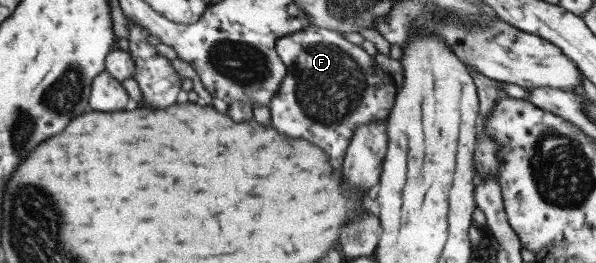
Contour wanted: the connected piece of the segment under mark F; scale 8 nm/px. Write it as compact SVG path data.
M310 26L278 39L275 49L286 68L286 75L269 106L274 128L286 136L304 138L312 144L318 144L330 156L330 164L340 168L355 129L370 121L387 119L397 94L394 80L381 70L375 58L362 49L361 45L349 42L334 30Z

